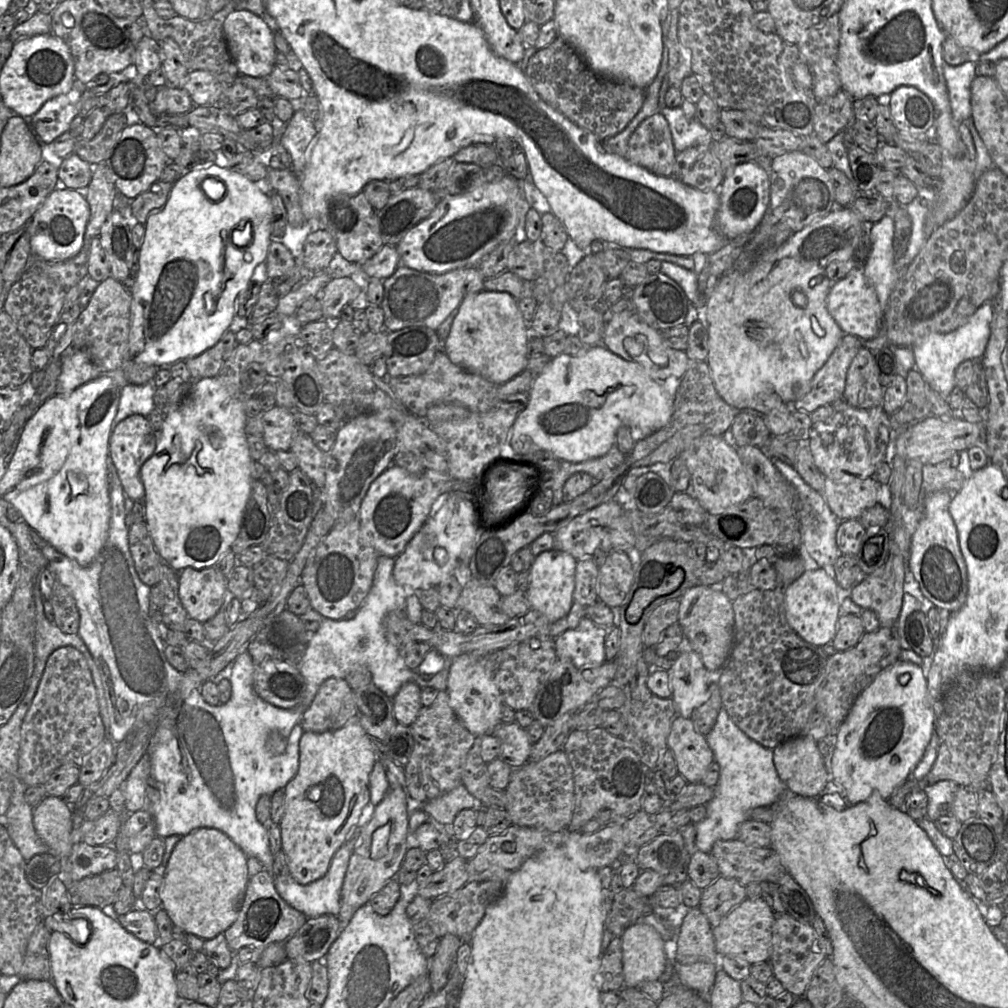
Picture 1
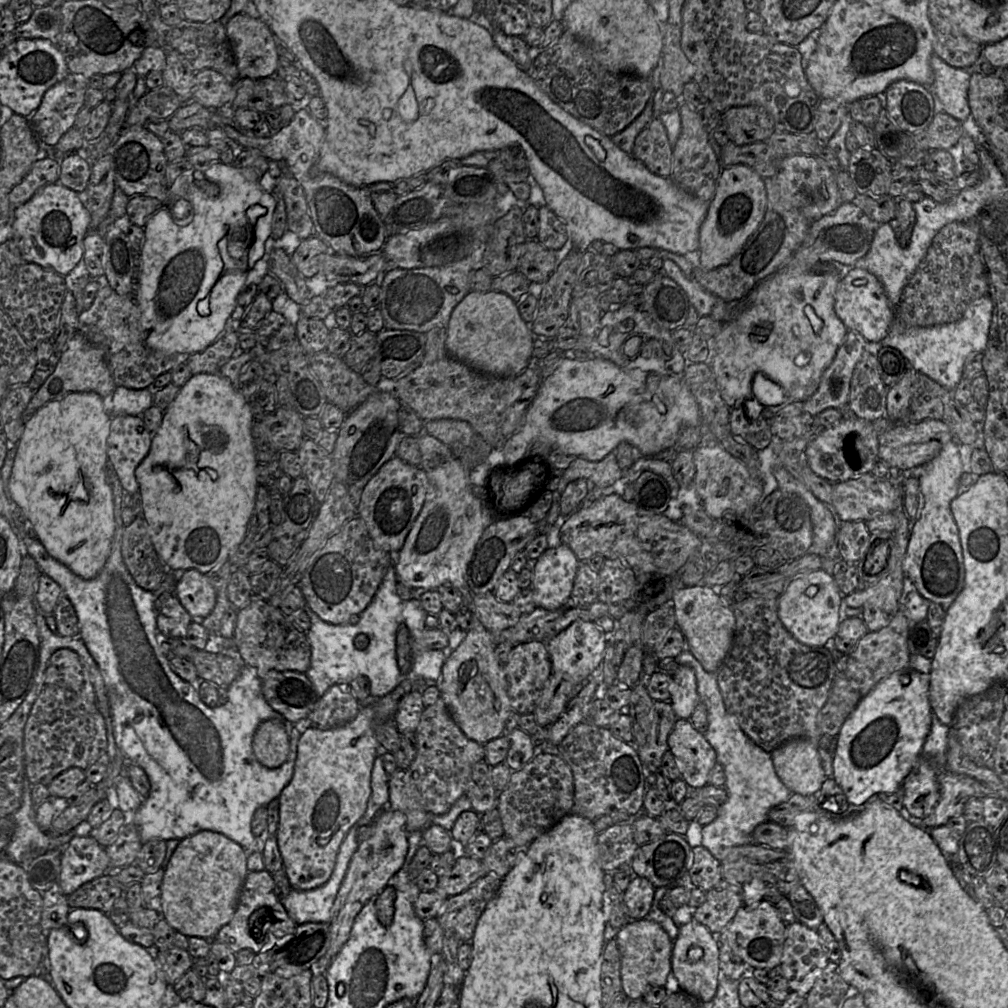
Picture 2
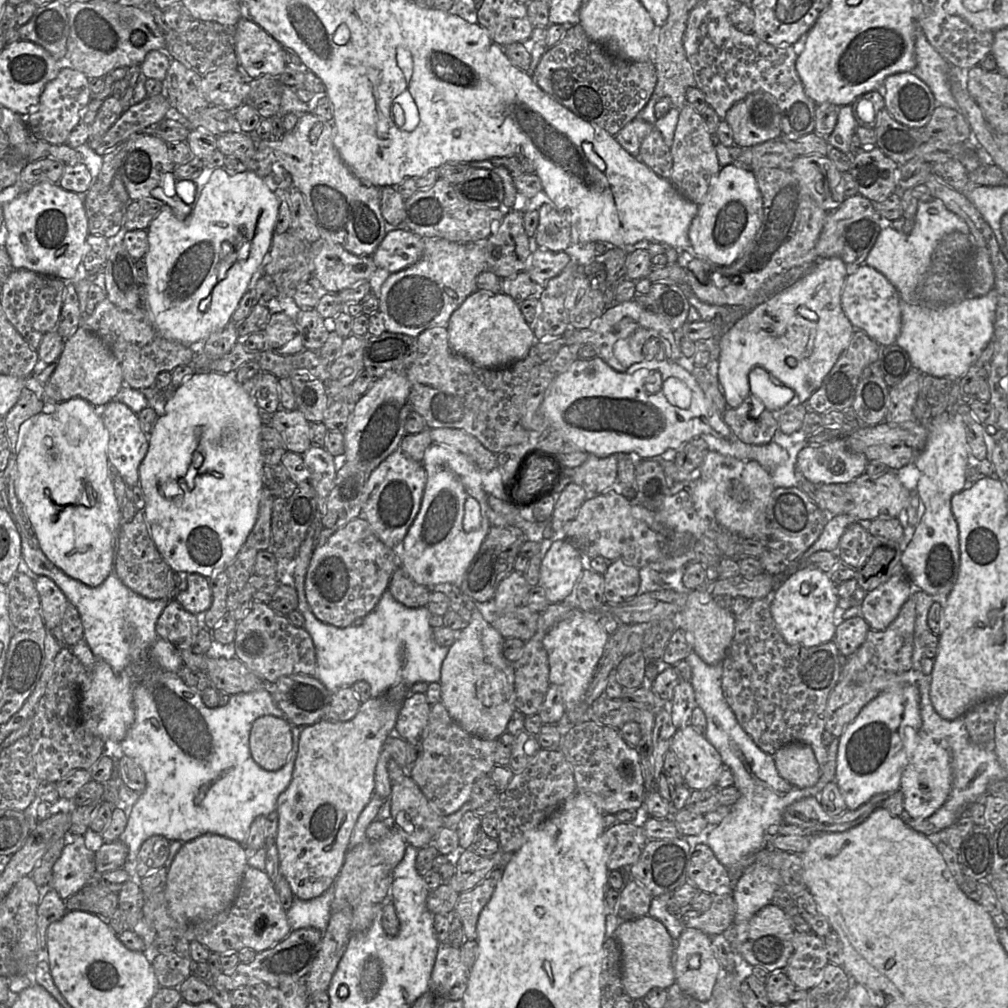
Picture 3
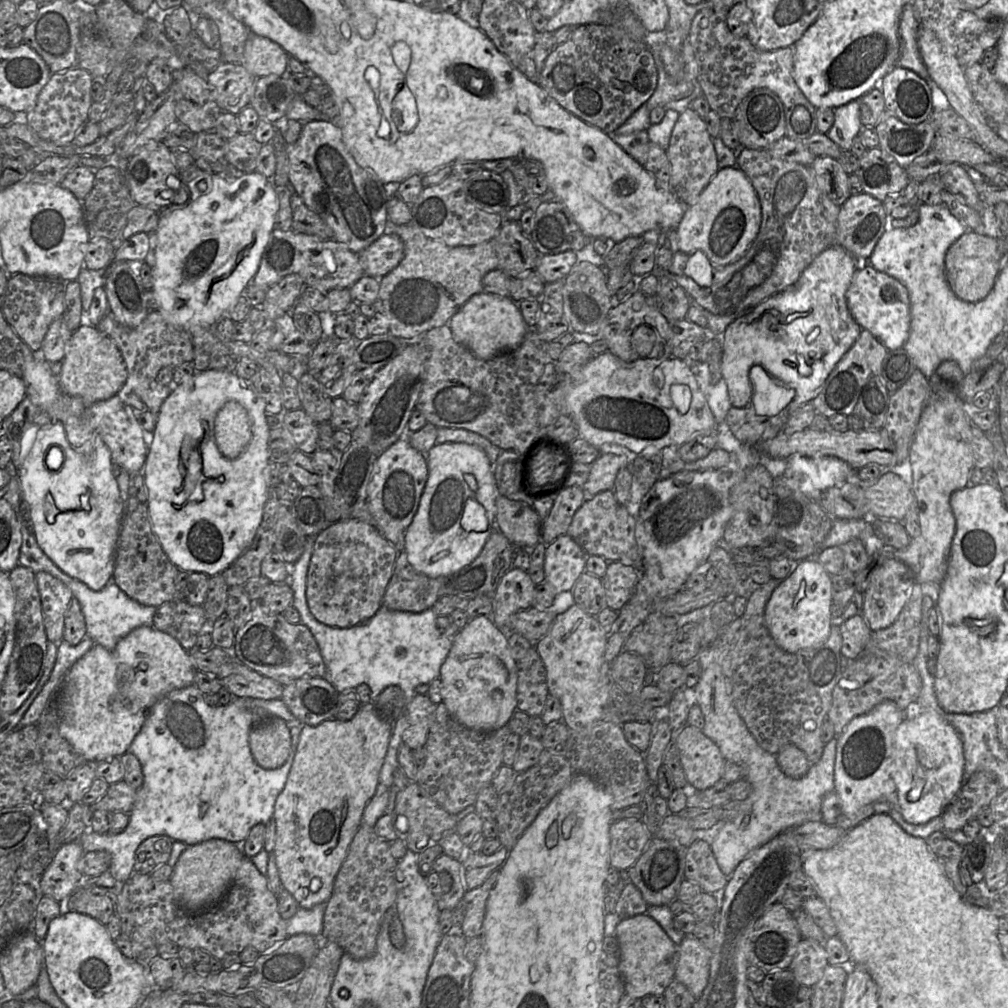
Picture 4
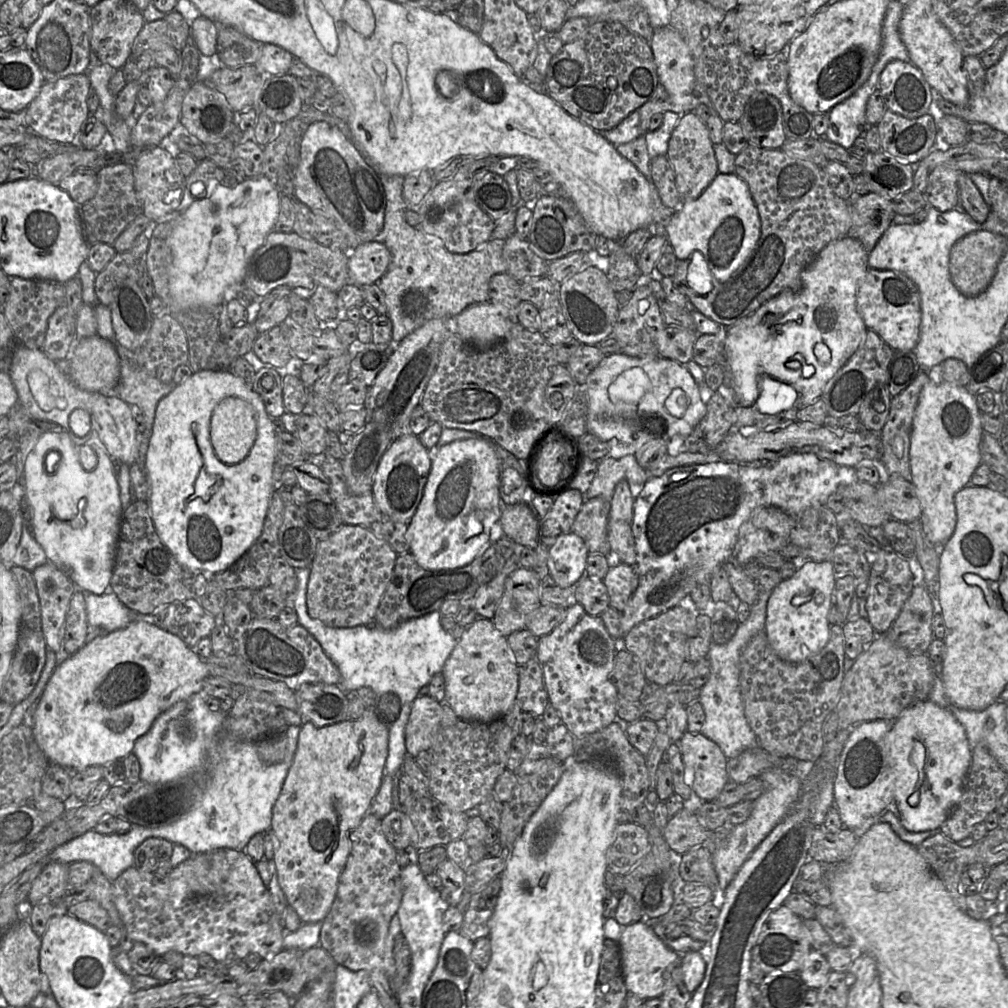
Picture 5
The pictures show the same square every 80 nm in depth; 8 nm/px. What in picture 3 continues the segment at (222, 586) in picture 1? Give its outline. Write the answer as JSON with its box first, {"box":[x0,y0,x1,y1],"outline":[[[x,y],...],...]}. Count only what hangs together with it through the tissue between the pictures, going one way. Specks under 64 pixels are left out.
{"box":[175,573,212,618],"outline":[[[190,573],[186,577],[186,581],[186,589],[177,595],[175,600],[185,610],[202,618],[202,615],[209,609],[212,602],[209,579],[197,573]]]}

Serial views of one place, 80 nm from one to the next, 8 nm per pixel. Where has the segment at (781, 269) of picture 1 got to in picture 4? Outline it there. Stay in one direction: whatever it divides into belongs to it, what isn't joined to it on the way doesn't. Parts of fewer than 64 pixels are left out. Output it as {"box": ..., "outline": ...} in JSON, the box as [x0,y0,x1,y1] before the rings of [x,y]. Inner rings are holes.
{"box":[721,244,862,415],"outline":[[[832,244],[802,272],[793,287],[769,297],[728,325],[723,336],[721,373],[728,387],[732,407],[744,407],[752,400],[749,371],[754,365],[762,366],[773,377],[795,390],[794,399],[781,412],[791,415],[817,396],[829,374],[862,331],[853,319],[846,301],[846,292],[860,265],[862,262],[858,262],[842,246]],[[795,312],[808,314],[786,323],[786,318]],[[814,328],[819,328],[820,333],[812,343],[807,343],[807,336]],[[798,356],[802,356],[811,367],[809,376],[800,375]]]}

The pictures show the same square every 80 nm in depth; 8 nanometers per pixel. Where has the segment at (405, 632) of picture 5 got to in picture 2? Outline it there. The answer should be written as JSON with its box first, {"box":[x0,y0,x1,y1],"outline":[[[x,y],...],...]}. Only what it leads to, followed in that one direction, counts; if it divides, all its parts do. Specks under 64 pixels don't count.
{"box":[304,561,448,697],"outline":[[[394,561],[388,568],[382,582],[370,604],[359,615],[356,623],[346,623],[334,625],[323,621],[306,604],[304,611],[310,618],[311,626],[307,631],[307,638],[311,648],[310,666],[304,673],[313,685],[313,688],[321,697],[327,689],[334,684],[349,684],[358,676],[366,676],[370,682],[370,695],[381,697],[391,692],[403,680],[410,677],[423,677],[438,681],[441,675],[442,666],[448,656],[446,650],[417,650],[414,652],[413,662],[410,671],[404,675],[400,672],[396,657],[396,635],[401,624],[405,624],[409,630],[411,638],[419,638],[419,634],[427,627],[425,620],[428,615],[422,607],[418,597],[411,600],[402,600],[396,591],[397,575]]]}

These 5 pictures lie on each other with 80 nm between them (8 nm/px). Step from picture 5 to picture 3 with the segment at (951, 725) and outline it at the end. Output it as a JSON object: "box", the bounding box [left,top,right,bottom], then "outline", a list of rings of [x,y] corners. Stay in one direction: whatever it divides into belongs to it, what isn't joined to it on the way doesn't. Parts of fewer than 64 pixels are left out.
{"box":[899,727,952,819],"outline":[[[906,727],[902,731],[906,765],[902,771],[899,790],[903,794],[903,808],[913,819],[925,819],[934,814],[946,801],[952,784],[951,756],[945,742],[937,742],[922,730]]]}

